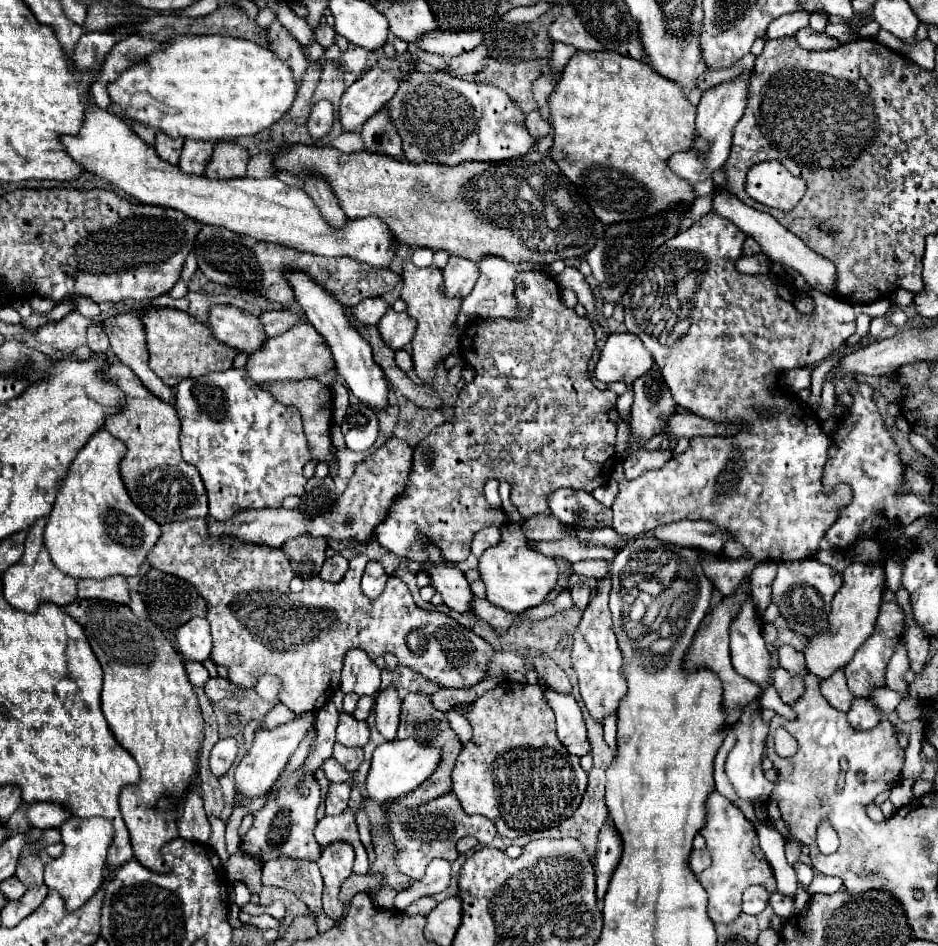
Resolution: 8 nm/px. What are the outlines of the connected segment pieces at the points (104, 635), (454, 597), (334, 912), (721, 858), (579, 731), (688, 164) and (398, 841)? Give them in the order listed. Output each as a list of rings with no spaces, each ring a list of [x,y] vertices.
[[[74,600],[72,604],[66,604],[66,606],[64,606],[64,612],[68,612],[68,614],[84,628],[84,632],[86,632],[86,636],[88,636],[88,642],[90,642],[90,646],[92,646],[96,658],[98,658],[100,664],[102,664],[102,670],[104,670],[102,712],[104,712],[104,718],[106,718],[108,726],[110,726],[110,730],[114,732],[114,738],[118,740],[118,744],[120,744],[124,750],[128,750],[128,752],[134,756],[134,760],[138,762],[138,766],[140,766],[140,782],[138,782],[138,784],[128,784],[128,786],[124,786],[122,792],[120,792],[120,812],[122,812],[122,818],[124,818],[126,828],[128,828],[128,832],[130,832],[134,856],[138,858],[138,862],[140,862],[144,868],[150,868],[150,870],[154,870],[154,872],[168,872],[168,870],[166,870],[168,866],[166,866],[166,862],[162,860],[160,848],[162,848],[166,842],[180,838],[178,826],[176,826],[178,816],[170,816],[170,810],[168,810],[168,814],[162,812],[162,810],[158,810],[158,800],[160,800],[162,796],[168,796],[170,800],[174,800],[174,802],[172,802],[174,810],[180,806],[184,794],[186,794],[188,788],[194,786],[194,782],[196,782],[196,776],[198,776],[198,774],[196,774],[196,764],[198,764],[198,758],[200,758],[200,750],[202,750],[202,746],[204,746],[204,718],[202,718],[202,712],[200,712],[200,706],[198,706],[198,698],[196,698],[196,694],[194,694],[194,690],[192,690],[192,684],[190,684],[190,680],[188,680],[184,662],[182,662],[180,654],[176,652],[176,648],[170,644],[170,640],[162,636],[160,628],[158,628],[154,622],[150,622],[150,620],[138,620],[138,618],[132,614],[132,610],[130,610],[128,606],[110,604],[110,602],[106,602],[106,600],[104,600],[104,602],[102,602],[102,600]]]
[[[432,544],[426,546],[428,552],[428,566],[432,566],[430,570],[430,578],[432,578],[432,586],[436,592],[442,594],[444,604],[456,612],[462,614],[472,614],[472,600],[474,594],[470,590],[470,582],[466,580],[466,576],[456,568],[456,566],[448,566],[438,548],[434,548]]]
[[[336,840],[322,846],[318,858],[318,866],[324,880],[322,904],[324,904],[324,912],[332,920],[338,920],[344,914],[344,904],[338,900],[338,892],[340,892],[340,884],[352,874],[352,864],[354,864],[354,848],[350,842]]]
[[[712,792],[706,802],[706,826],[700,834],[706,838],[706,846],[712,854],[712,866],[698,876],[700,884],[708,892],[708,916],[712,922],[734,922],[742,910],[742,892],[750,884],[758,884],[768,892],[776,892],[776,878],[770,862],[760,850],[754,824],[748,822],[744,814],[718,792]]]
[[[526,662],[526,674],[524,676],[526,676],[528,684],[538,684],[542,688],[548,706],[556,714],[556,732],[558,732],[560,742],[566,746],[566,750],[570,754],[576,754],[576,756],[590,754],[588,732],[586,732],[582,710],[580,710],[576,698],[572,694],[560,694],[560,692],[550,690],[530,662]]]
[[[752,70],[744,72],[742,76],[736,76],[728,82],[722,82],[710,90],[706,90],[700,98],[698,104],[698,116],[696,116],[696,130],[698,130],[698,138],[692,150],[688,152],[678,152],[672,156],[672,160],[668,162],[668,166],[682,178],[686,178],[694,192],[698,196],[706,196],[714,192],[714,184],[712,184],[712,174],[714,170],[722,168],[724,162],[728,160],[730,154],[730,146],[732,146],[732,130],[738,118],[742,118],[744,108],[746,108],[746,92],[748,92],[748,84],[750,84],[750,76]]]
[[[446,792],[446,794],[438,796],[436,800],[430,800],[424,806],[416,806],[416,808],[404,810],[400,814],[388,812],[388,810],[392,810],[390,806],[394,802],[396,800],[384,802],[382,810],[384,810],[384,816],[388,818],[388,822],[386,822],[388,834],[396,846],[396,852],[398,852],[396,868],[398,868],[398,872],[402,872],[414,880],[420,880],[424,876],[428,862],[434,858],[444,858],[448,862],[454,862],[458,858],[456,842],[460,838],[474,836],[484,846],[496,838],[496,826],[482,816],[468,816],[452,792]]]

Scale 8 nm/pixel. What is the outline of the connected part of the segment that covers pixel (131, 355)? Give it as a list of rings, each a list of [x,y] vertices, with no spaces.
[[[126,312],[118,314],[114,318],[106,318],[102,322],[102,328],[106,336],[110,338],[112,352],[116,358],[130,366],[132,372],[142,380],[142,384],[156,394],[158,398],[166,400],[168,404],[174,404],[174,390],[150,370],[148,366],[148,348],[146,348],[146,332],[142,320],[138,320],[138,314]]]

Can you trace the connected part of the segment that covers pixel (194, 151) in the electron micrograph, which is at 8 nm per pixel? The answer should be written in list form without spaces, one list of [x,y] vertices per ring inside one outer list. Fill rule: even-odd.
[[[186,138],[184,146],[182,146],[180,162],[178,162],[180,170],[186,172],[186,174],[202,176],[204,168],[210,162],[212,148],[214,148],[214,144],[208,142],[208,140],[190,140],[190,138]]]

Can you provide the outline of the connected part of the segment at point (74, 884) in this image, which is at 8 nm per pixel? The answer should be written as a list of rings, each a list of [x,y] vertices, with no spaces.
[[[72,816],[66,824],[60,826],[64,850],[58,858],[52,858],[44,866],[44,884],[52,890],[58,890],[66,902],[66,910],[80,908],[94,892],[102,886],[104,864],[110,842],[114,840],[114,828],[106,818],[78,818]]]

